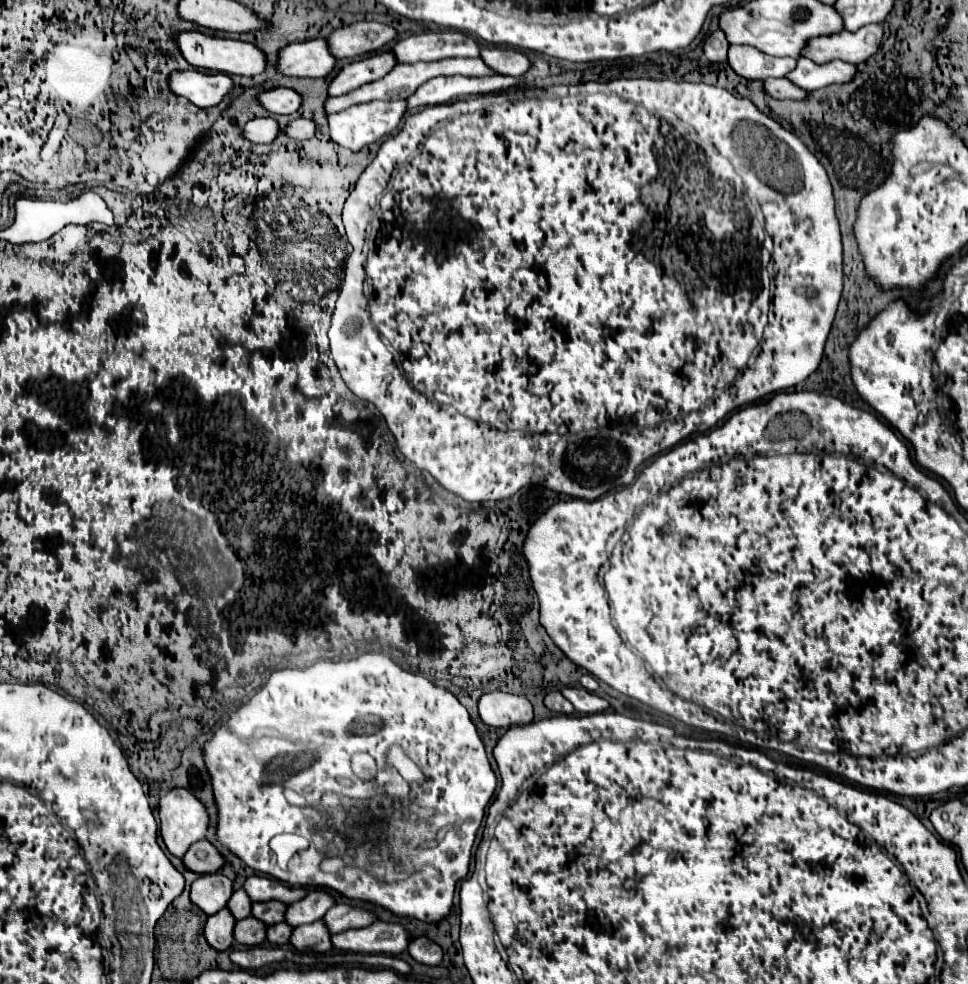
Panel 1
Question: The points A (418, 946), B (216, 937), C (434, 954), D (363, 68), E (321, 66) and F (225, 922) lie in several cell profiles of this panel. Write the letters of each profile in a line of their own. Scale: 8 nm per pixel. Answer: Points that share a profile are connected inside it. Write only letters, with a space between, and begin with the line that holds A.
A C
B F
D
E

